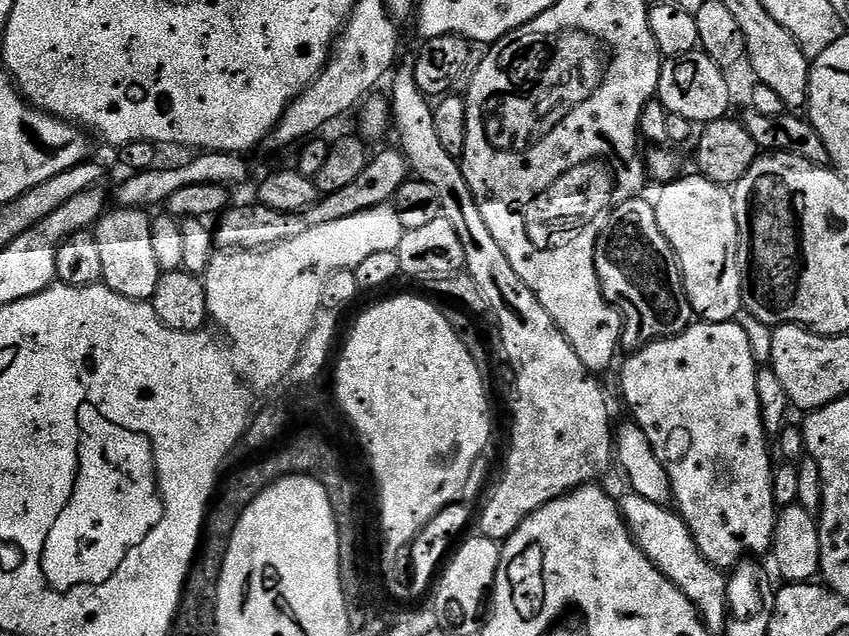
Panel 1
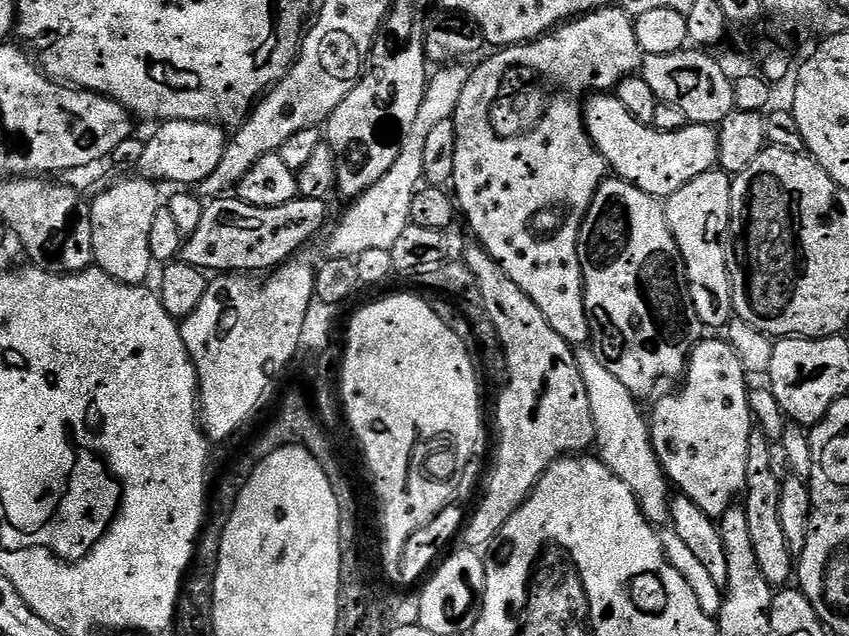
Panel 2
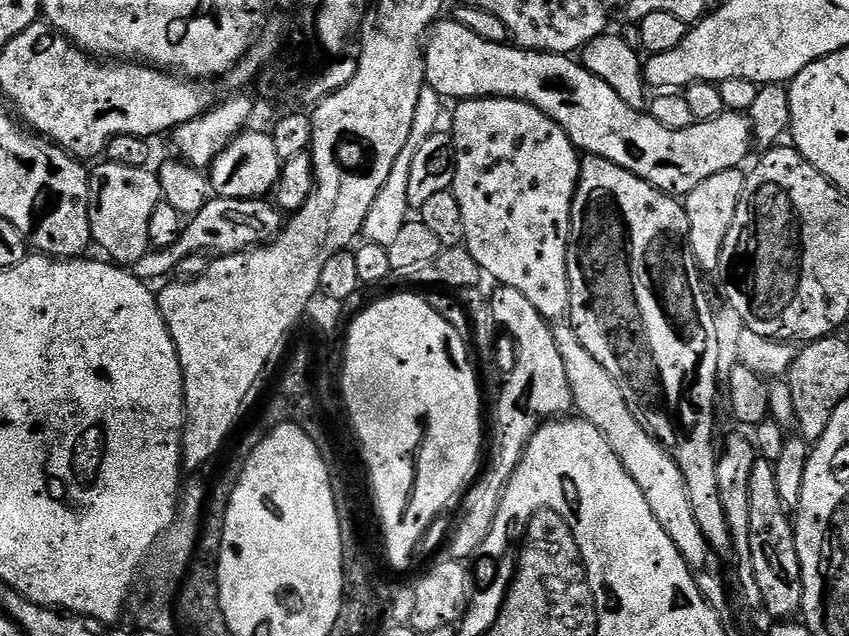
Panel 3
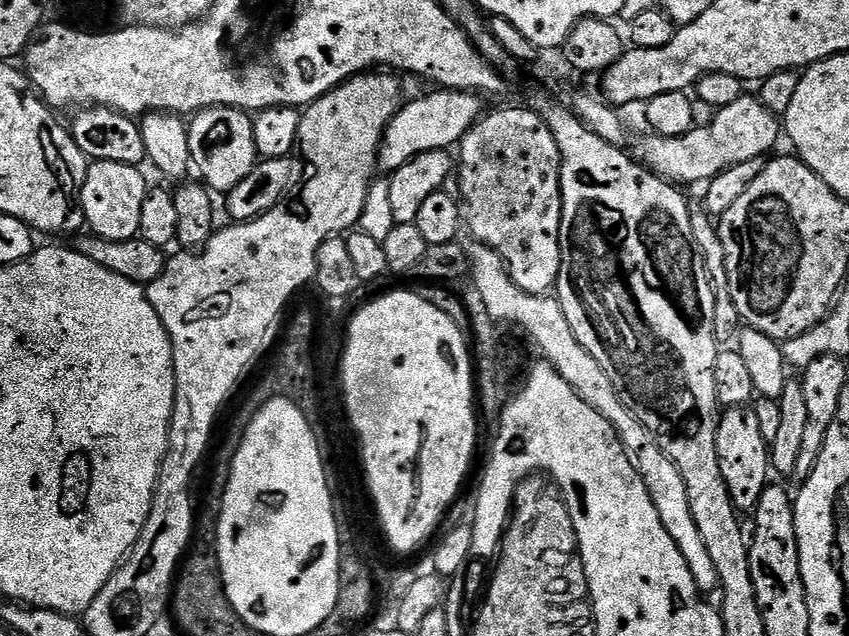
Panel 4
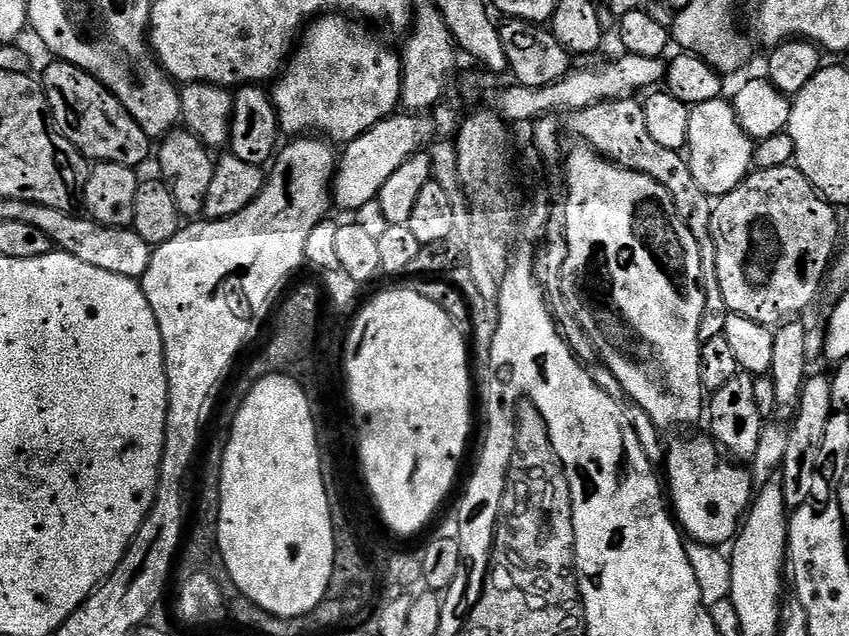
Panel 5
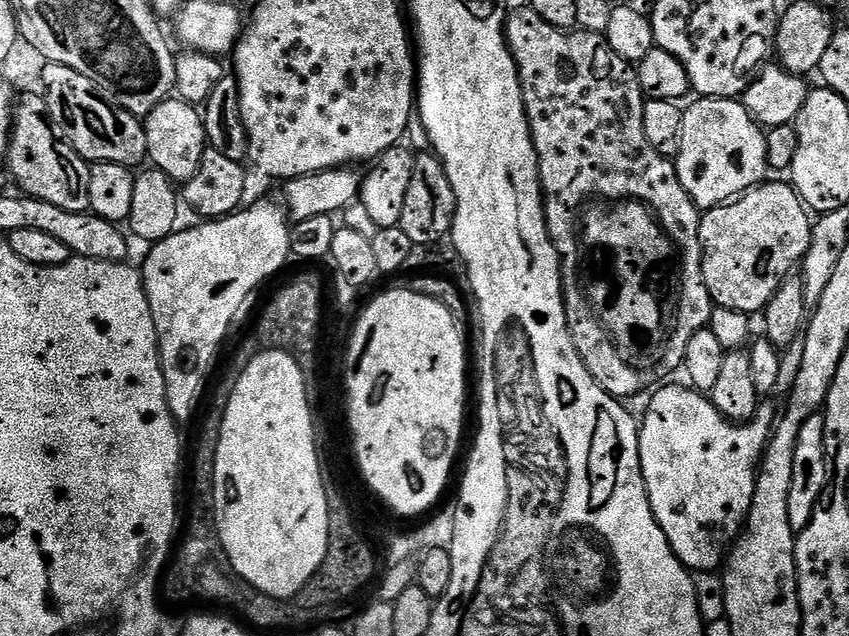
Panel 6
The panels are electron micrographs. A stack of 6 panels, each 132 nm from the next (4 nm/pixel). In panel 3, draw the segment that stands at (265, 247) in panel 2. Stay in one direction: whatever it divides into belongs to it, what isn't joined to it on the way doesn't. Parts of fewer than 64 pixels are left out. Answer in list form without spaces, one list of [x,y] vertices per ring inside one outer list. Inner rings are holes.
[[[222,196],[209,198],[206,206],[202,206],[202,210],[198,210],[198,214],[185,223],[184,233],[178,238],[178,242],[173,242],[165,248],[149,250],[142,258],[138,258],[134,265],[136,277],[145,282],[160,279],[163,281],[171,277],[179,264],[191,256],[211,254],[219,258],[235,252],[247,252],[249,248],[259,248],[262,244],[271,244],[285,223],[285,213],[281,212],[275,203],[264,198],[259,200],[235,200]]]

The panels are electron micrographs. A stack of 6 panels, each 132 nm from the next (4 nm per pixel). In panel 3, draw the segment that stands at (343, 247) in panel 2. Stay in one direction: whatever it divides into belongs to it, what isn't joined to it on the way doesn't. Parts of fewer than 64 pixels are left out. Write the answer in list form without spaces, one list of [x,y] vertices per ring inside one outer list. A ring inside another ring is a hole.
[[[424,87],[418,94],[418,110],[414,114],[414,126],[410,126],[410,138],[406,138],[406,146],[402,146],[402,154],[398,154],[398,162],[394,162],[394,170],[390,170],[390,178],[386,178],[386,186],[378,190],[378,198],[374,198],[374,206],[370,206],[370,214],[364,223],[363,239],[370,244],[383,248],[394,242],[395,236],[402,231],[402,226],[410,219],[408,195],[410,194],[410,165],[414,162],[414,154],[441,127],[440,115],[446,107],[445,101],[435,90]]]

